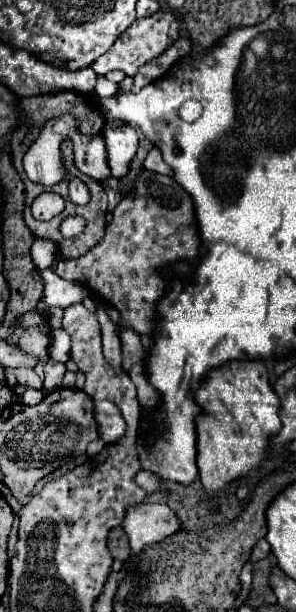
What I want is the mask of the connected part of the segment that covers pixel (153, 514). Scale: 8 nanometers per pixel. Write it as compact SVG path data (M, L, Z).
M137 503L125 511L121 523L131 541L131 557L135 557L145 545L163 541L163 537L181 529L177 515L161 503Z

